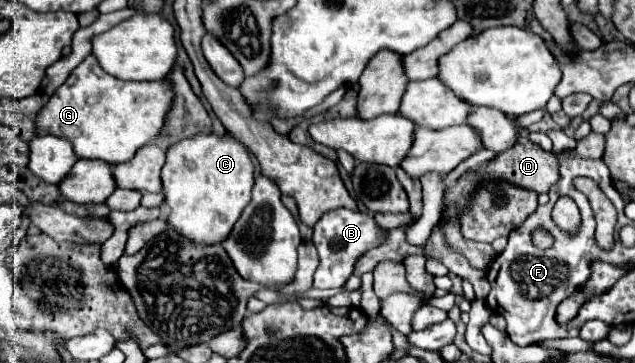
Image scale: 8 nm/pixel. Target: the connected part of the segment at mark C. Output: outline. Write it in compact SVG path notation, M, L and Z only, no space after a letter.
M215 133L197 135L193 139L185 139L171 145L167 149L167 161L161 171L161 181L165 203L171 207L167 223L171 225L171 229L181 233L181 237L199 245L217 245L223 243L225 237L229 237L229 231L233 231L233 225L241 217L245 205L251 201L251 189L255 183L253 163L243 145L239 145L239 141L233 139L231 135L219 139Z

